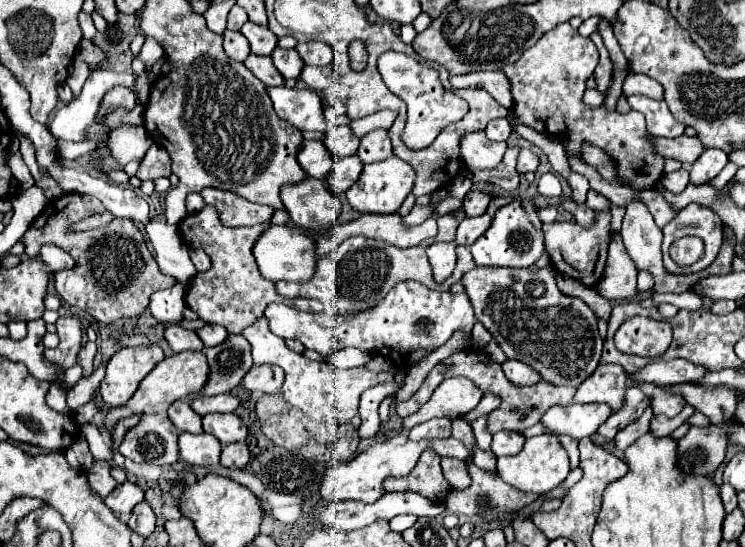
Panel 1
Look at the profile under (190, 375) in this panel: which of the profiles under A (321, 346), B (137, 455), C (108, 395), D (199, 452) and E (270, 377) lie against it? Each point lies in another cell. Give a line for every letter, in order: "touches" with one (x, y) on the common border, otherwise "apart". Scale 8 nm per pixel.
A: apart
B: touches (154, 410)
C: touches (138, 385)
D: apart
E: apart

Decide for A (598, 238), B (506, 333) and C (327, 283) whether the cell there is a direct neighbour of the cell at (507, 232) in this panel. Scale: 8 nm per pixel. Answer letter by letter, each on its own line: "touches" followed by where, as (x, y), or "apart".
A: touches (543, 237)
B: touches (503, 266)
C: touches (472, 256)

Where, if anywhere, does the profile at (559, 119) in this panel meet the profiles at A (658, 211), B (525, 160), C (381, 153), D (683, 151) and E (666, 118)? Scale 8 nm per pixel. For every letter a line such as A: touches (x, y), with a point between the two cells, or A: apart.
A: touches (644, 189)
B: apart
C: apart
D: touches (653, 148)
E: touches (644, 118)

